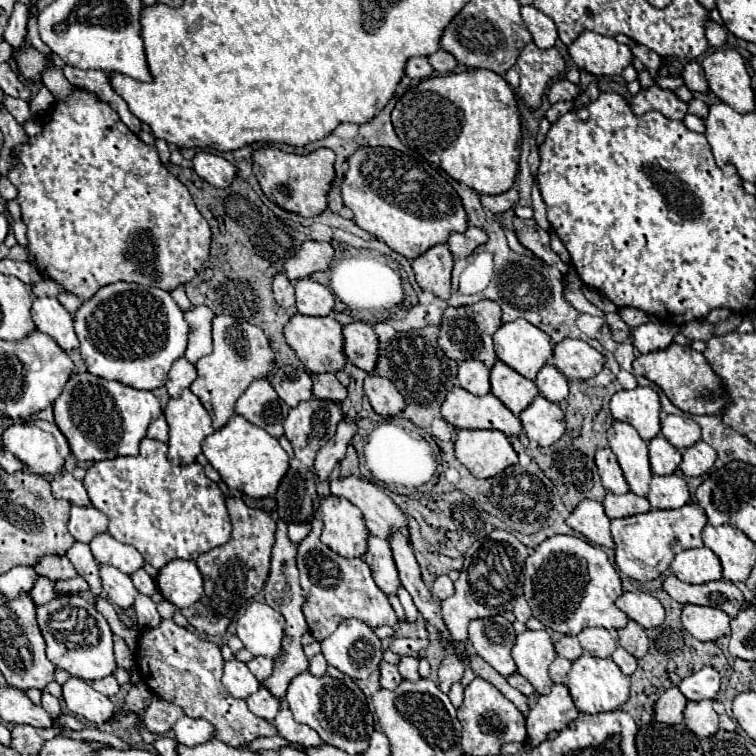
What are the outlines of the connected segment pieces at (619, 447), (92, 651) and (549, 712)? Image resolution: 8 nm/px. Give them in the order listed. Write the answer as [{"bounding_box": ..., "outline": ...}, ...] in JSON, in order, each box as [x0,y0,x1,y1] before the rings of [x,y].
[{"bounding_box":[608,421,652,497],"outline":[[[626,421],[612,423],[612,427],[608,429],[608,441],[610,441],[610,449],[618,457],[618,463],[630,485],[630,491],[646,497],[648,483],[652,477],[650,459],[648,459],[648,443]]]},{"bounding_box":[36,595,116,681],"outline":[[[56,595],[50,603],[40,605],[36,609],[36,613],[38,613],[40,631],[42,631],[44,641],[46,641],[46,655],[58,669],[64,669],[70,675],[80,677],[84,681],[96,681],[96,679],[108,677],[108,675],[112,675],[116,671],[116,661],[114,661],[114,653],[112,653],[110,625],[96,611],[96,607],[92,603],[88,603],[84,597],[80,597],[80,595]]]},{"bounding_box":[526,685,580,747],"outline":[[[552,685],[550,695],[538,697],[534,707],[526,715],[526,729],[528,729],[528,743],[532,747],[546,741],[550,731],[564,731],[570,727],[572,721],[580,715],[578,707],[574,705],[570,691],[566,685]]]}]

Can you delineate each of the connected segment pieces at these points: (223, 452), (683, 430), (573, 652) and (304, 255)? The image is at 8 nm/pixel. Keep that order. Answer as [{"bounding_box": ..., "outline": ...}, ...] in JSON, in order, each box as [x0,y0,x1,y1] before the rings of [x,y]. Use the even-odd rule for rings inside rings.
[{"bounding_box":[202,415,288,499],"outline":[[[232,415],[222,429],[206,437],[202,441],[202,453],[206,455],[210,465],[220,473],[222,481],[228,487],[238,489],[244,495],[250,495],[256,499],[274,495],[280,485],[280,479],[288,469],[288,455],[280,447],[278,439],[274,439],[264,429],[252,425],[242,415]]]},{"bounding_box":[662,415,700,451],"outline":[[[666,415],[662,417],[662,435],[678,449],[684,451],[700,441],[700,425],[694,423],[690,417],[680,415]],[[666,419],[666,423],[664,423]]]},{"bounding_box":[554,635,584,661],"outline":[[[564,635],[560,641],[556,641],[554,647],[556,647],[556,653],[558,653],[560,657],[566,657],[566,659],[570,659],[570,661],[578,659],[578,657],[584,653],[584,649],[580,647],[578,639],[576,639],[576,637],[568,637],[568,635]]]},{"bounding_box":[284,241,334,281],"outline":[[[304,241],[300,251],[286,261],[284,273],[290,281],[300,281],[310,277],[316,271],[326,271],[334,257],[334,249],[330,243]]]}]

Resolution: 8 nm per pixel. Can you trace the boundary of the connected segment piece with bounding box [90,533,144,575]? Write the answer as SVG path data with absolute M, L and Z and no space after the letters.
M100 533L90 541L92 555L98 563L114 565L116 569L132 575L132 571L138 571L144 565L142 555L136 551L136 547L116 541L110 533Z

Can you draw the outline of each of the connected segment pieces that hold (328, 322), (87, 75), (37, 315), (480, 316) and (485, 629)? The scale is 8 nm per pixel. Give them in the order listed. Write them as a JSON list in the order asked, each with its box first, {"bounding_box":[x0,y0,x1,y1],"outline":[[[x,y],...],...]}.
[{"bounding_box":[284,313,348,373],"outline":[[[296,313],[288,325],[284,327],[284,335],[288,345],[296,351],[298,359],[312,373],[338,373],[348,365],[348,357],[344,353],[344,335],[342,325],[334,319],[334,315],[326,317],[306,317]]]},{"bounding_box":[64,65,140,133],"outline":[[[66,65],[64,69],[64,77],[78,89],[86,89],[90,93],[96,93],[104,103],[108,103],[122,119],[122,123],[132,131],[132,133],[140,133],[140,121],[130,113],[126,101],[116,95],[108,83],[108,73],[106,71],[96,71],[96,69],[78,69],[72,65]]]},{"bounding_box":[32,297,78,351],"outline":[[[34,297],[32,319],[36,329],[50,335],[64,351],[78,347],[74,319],[56,297]]]},{"bounding_box":[438,301,502,367],"outline":[[[478,301],[474,305],[462,305],[462,307],[448,307],[442,317],[438,343],[442,351],[454,359],[454,361],[466,361],[466,359],[478,359],[484,365],[492,367],[498,361],[498,355],[492,345],[492,335],[502,325],[502,309],[494,301]]]},{"bounding_box":[468,615,516,675],"outline":[[[502,615],[474,619],[468,631],[468,641],[488,665],[492,665],[500,675],[516,673],[516,663],[510,655],[512,645],[516,641],[516,633],[508,619],[504,619]]]}]

